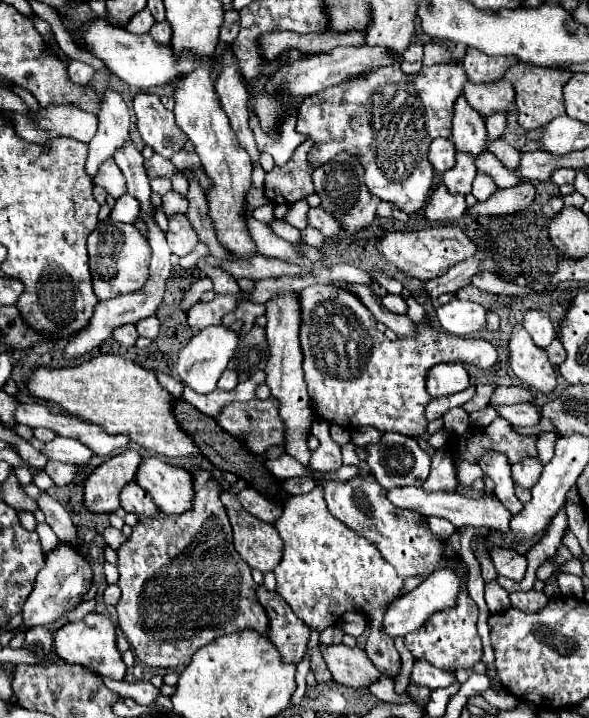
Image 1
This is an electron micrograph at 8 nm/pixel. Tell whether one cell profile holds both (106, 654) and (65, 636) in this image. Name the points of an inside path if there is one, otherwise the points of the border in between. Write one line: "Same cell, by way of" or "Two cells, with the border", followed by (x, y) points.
Same cell, by way of (85, 641)

